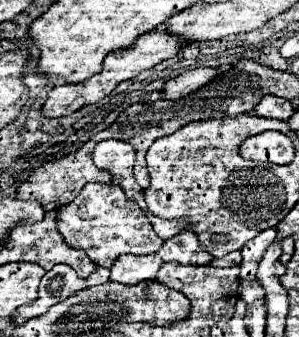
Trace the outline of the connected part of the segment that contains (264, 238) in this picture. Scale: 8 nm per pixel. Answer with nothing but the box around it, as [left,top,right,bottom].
[240,227,278,281]

